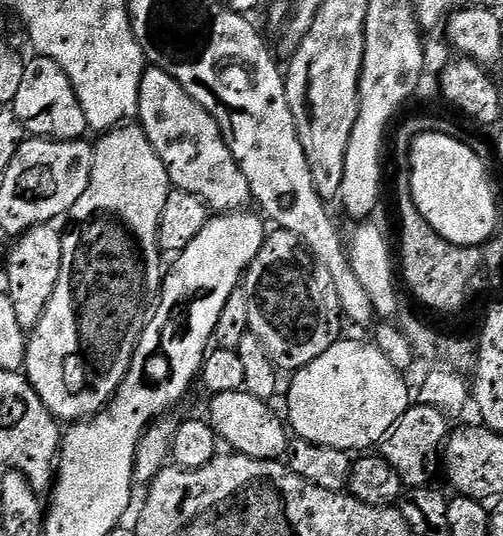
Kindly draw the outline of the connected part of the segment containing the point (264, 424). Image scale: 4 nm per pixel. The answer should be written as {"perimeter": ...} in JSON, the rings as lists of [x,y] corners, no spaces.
{"perimeter":[[[245,390],[235,393],[219,393],[208,400],[209,415],[207,422],[217,437],[223,438],[238,455],[246,455],[252,459],[280,460],[286,454],[291,442],[290,432],[286,424],[269,408],[270,404],[259,397],[251,397]]]}

